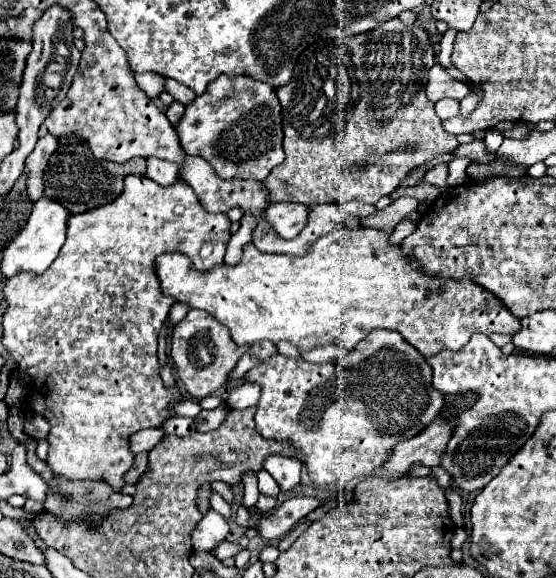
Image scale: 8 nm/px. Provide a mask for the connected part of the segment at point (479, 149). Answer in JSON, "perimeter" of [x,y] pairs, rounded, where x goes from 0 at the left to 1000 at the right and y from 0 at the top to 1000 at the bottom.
{"perimeter":[[[851,244],[851,247],[840,247],[840,251],[826,251],[815,268],[829,268],[829,272],[844,272],[847,279],[854,282],[879,282],[890,275],[890,268],[879,268],[876,258],[872,258],[872,247],[869,244]]]}

